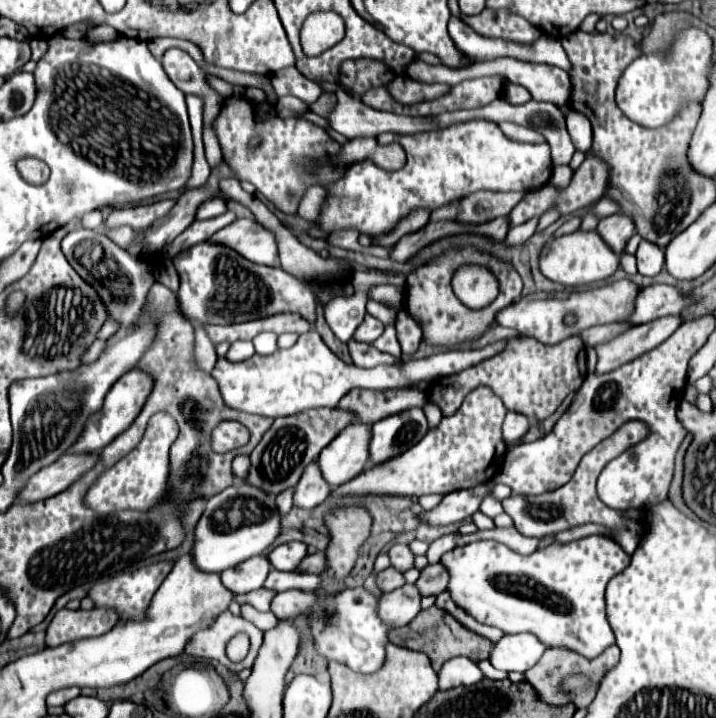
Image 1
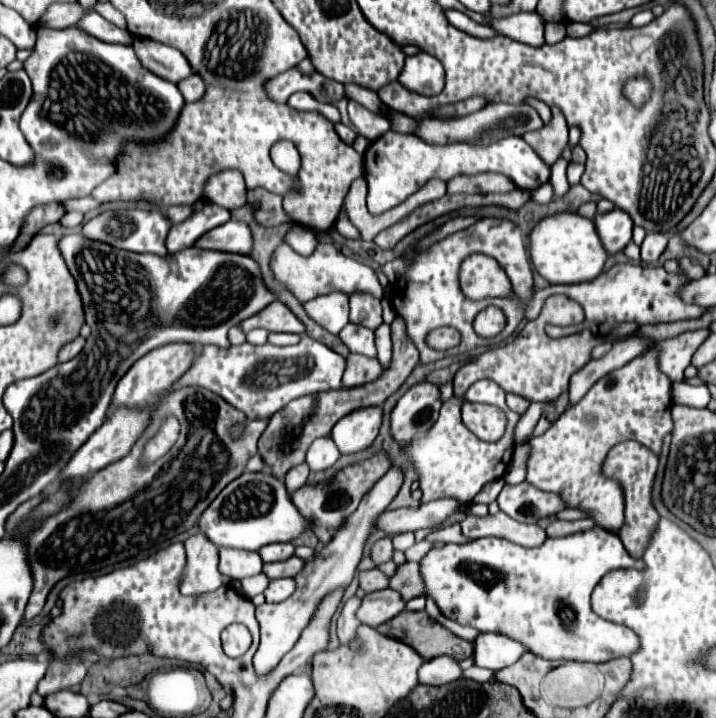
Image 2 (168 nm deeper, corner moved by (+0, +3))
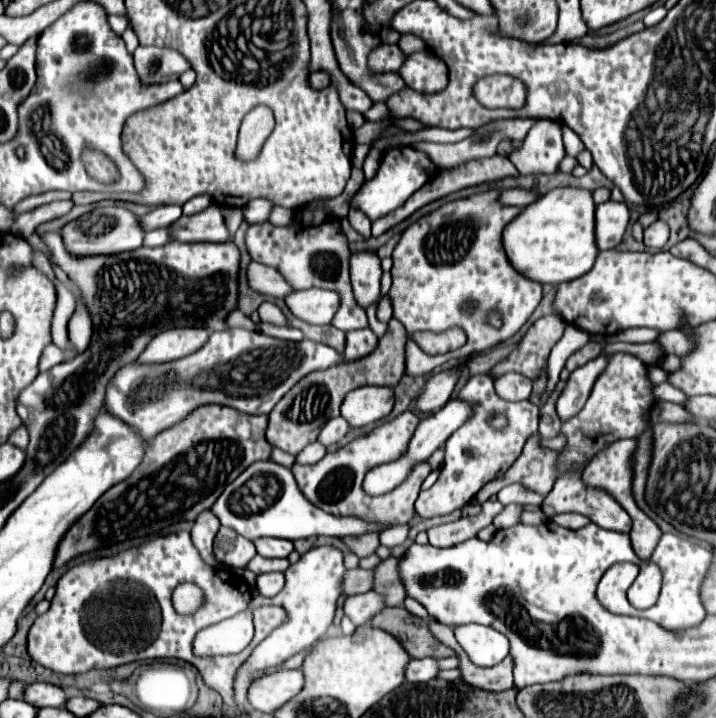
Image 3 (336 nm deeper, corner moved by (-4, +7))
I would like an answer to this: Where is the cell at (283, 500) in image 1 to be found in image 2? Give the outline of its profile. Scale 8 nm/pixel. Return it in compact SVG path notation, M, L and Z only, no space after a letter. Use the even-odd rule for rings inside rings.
M306 463L298 465L296 469L290 469L288 475L286 475L286 489L288 489L288 493L292 495L294 491L298 491L306 483L306 479L308 479L308 465Z

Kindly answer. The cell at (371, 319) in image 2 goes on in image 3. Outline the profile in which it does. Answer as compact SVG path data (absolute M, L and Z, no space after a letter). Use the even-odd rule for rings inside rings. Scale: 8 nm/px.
M374 251L352 253L350 277L354 287L354 297L360 307L368 307L370 303L380 299L382 267L380 267L380 257Z

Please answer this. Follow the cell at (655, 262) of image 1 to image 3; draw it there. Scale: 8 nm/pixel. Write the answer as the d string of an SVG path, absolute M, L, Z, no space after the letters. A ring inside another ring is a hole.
M656 221L644 229L644 245L652 249L662 249L668 241L668 225L664 221Z

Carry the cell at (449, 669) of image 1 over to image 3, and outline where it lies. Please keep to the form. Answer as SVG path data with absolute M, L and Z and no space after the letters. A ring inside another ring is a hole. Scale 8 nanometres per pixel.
M412 659L406 669L404 669L404 677L410 683L424 683L430 681L438 675L438 665L436 659Z

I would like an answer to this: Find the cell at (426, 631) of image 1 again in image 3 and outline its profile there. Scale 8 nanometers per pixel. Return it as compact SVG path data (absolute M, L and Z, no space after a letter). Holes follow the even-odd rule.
M384 607L380 613L376 613L376 617L372 617L370 625L380 627L392 637L398 635L396 639L412 659L424 659L424 657L442 659L452 655L452 649L440 645L432 637L428 623L410 615L404 607Z

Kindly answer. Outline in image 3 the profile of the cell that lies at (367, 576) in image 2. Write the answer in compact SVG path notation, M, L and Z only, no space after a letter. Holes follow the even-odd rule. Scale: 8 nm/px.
M350 569L342 579L342 595L366 593L372 589L372 573L366 569Z

